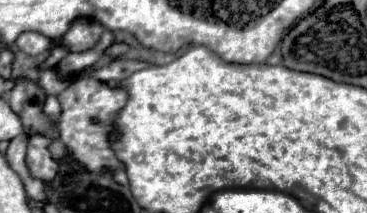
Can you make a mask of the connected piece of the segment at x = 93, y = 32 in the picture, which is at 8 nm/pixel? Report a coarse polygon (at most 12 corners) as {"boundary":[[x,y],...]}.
{"boundary":[[77,20],[61,38],[71,52],[91,50],[101,38],[101,24]]}

